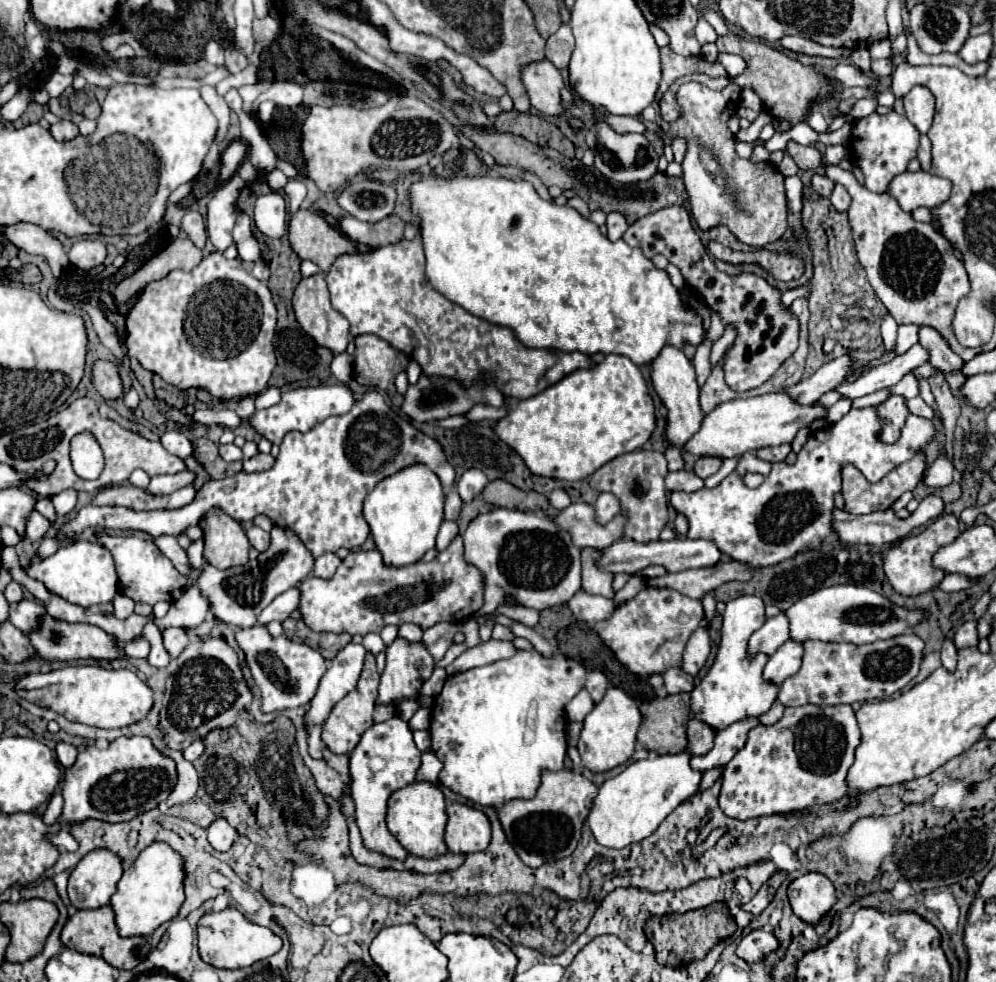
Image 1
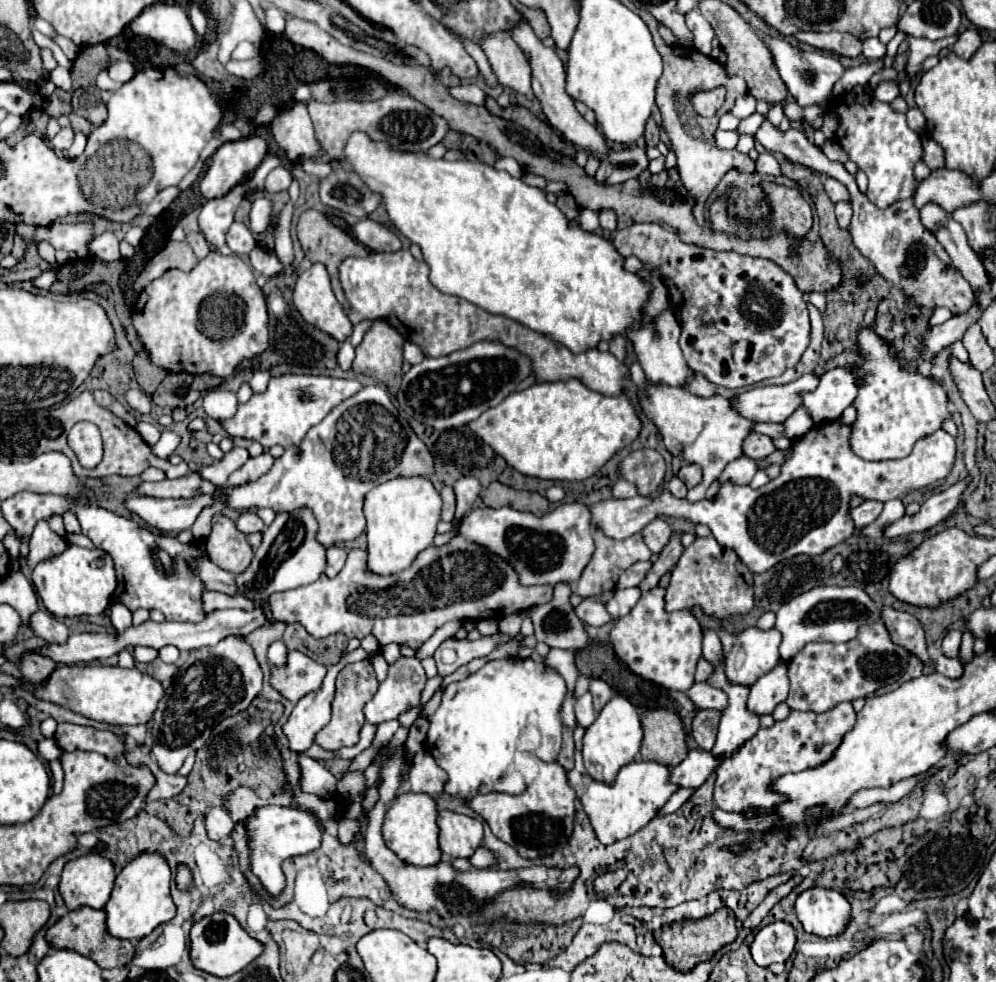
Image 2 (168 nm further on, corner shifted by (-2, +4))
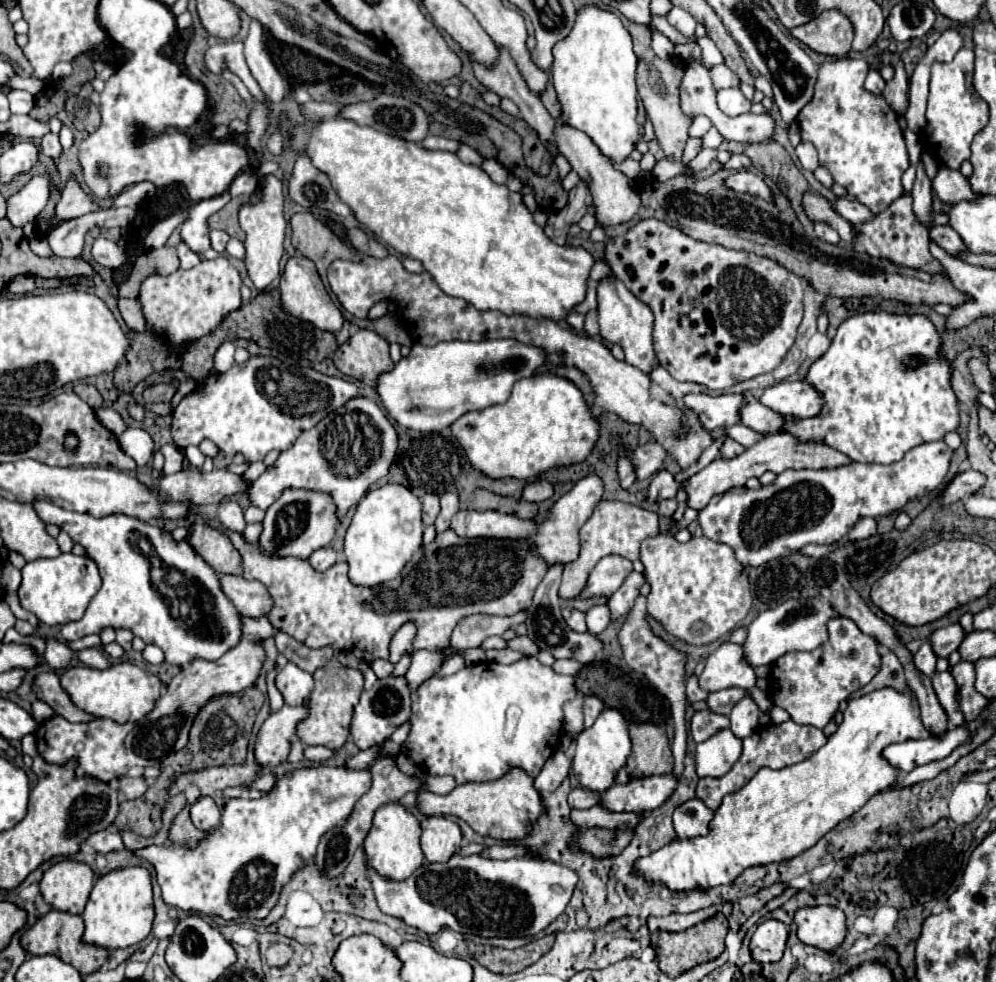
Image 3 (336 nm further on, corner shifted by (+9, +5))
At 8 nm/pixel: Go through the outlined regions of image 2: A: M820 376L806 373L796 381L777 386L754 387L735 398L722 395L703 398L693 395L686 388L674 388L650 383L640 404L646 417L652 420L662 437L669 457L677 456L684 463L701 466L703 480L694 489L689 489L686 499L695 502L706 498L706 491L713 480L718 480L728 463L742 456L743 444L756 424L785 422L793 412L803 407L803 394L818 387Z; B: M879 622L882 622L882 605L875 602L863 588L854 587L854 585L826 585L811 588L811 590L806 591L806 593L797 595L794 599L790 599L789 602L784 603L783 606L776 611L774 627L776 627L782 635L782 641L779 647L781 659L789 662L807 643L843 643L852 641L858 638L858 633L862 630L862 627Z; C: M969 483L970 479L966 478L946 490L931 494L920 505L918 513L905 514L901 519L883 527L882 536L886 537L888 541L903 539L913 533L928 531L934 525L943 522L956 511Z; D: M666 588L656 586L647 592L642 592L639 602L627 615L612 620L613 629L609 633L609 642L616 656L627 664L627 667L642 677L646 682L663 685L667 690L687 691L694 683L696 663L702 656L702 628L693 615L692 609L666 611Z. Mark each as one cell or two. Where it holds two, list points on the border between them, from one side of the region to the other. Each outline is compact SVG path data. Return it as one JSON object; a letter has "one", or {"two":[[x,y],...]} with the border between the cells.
{"A":{"two":[[734,398],[733,401],[737,409],[755,424]]},"B":"one","C":"one","D":"one"}

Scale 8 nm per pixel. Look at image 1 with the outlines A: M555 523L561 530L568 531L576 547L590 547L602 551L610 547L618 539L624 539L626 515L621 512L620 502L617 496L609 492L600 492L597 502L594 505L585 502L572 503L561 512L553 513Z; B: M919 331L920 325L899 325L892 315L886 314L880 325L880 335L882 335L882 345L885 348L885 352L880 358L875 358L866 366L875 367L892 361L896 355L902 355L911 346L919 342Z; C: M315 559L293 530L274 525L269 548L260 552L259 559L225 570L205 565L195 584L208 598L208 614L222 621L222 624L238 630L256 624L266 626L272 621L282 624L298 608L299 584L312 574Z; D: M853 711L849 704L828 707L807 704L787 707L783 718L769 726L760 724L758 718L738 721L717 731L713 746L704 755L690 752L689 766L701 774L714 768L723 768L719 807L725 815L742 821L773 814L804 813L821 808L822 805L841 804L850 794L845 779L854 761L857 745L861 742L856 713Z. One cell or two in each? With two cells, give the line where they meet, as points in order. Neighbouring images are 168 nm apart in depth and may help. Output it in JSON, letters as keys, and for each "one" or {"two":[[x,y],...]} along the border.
{"A":{"two":[[594,505],[595,518],[603,524],[617,512],[620,512]]},"B":{"two":[[899,325],[897,327],[894,348],[885,352]]},"C":{"two":[[298,585],[290,586],[279,594],[256,617],[257,623]]},"D":{"two":[[760,724],[757,724],[748,731],[744,744],[726,763],[724,768]]}}

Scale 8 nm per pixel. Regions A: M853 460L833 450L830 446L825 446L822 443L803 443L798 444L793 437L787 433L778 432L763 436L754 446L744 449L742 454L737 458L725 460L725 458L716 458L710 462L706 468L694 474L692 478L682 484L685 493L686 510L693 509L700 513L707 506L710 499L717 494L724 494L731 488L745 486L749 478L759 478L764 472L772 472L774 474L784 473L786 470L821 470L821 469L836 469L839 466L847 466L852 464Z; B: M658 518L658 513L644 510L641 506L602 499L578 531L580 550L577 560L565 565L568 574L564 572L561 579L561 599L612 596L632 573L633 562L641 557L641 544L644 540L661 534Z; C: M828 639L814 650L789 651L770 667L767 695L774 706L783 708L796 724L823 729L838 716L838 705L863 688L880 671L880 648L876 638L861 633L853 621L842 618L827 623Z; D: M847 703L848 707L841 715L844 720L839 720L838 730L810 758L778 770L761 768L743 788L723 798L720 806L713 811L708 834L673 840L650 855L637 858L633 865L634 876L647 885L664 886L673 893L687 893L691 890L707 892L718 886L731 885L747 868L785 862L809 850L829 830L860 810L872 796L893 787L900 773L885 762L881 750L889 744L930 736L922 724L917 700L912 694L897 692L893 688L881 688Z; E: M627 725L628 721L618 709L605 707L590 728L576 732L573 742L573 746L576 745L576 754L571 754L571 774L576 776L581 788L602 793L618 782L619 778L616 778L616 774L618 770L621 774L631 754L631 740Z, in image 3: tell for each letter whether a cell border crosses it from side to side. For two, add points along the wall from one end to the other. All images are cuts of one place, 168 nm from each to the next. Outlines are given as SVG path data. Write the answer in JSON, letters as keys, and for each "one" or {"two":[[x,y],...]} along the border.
{"A":"one","B":{"two":[[632,562],[627,557],[621,555],[605,555],[591,569],[585,587],[579,596]]},"C":"one","D":"one","E":"one"}

